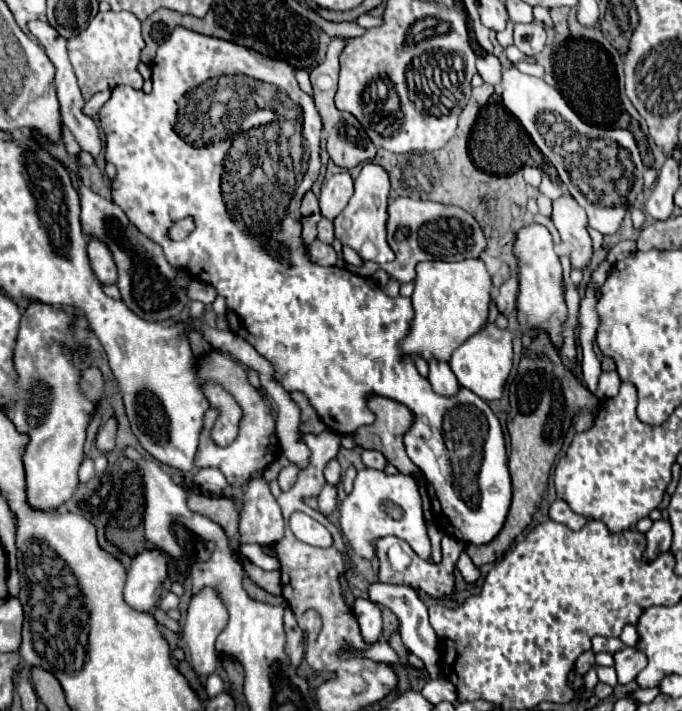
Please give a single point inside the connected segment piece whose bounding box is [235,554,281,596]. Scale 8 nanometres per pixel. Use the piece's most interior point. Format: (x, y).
(271, 581)

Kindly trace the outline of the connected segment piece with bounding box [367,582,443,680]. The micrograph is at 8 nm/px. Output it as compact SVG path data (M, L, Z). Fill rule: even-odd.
M373 582L367 588L369 598L377 604L387 606L389 610L393 610L397 614L397 618L401 620L401 640L407 646L409 652L413 652L415 656L419 656L425 662L425 670L429 674L431 680L441 678L441 668L439 668L439 654L437 654L437 636L435 630L429 624L429 616L427 616L427 606L425 602L417 596L417 590L409 588L409 586L395 586L395 584L383 584L383 582Z

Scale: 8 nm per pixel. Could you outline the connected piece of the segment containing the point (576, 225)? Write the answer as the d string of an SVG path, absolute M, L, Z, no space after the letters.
M571 194L559 196L553 200L551 220L555 222L555 228L559 230L561 240L573 246L571 250L573 268L585 270L589 266L593 248L591 248L591 238L587 234L587 216L583 208L575 202Z

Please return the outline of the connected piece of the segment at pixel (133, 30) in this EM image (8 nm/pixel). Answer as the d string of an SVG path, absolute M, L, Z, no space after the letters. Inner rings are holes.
M113 10L99 12L91 20L87 30L67 40L69 60L73 64L73 70L85 100L89 100L95 92L113 88L127 80L129 80L129 86L141 88L143 78L137 72L137 64L139 64L139 54L143 46L145 42L141 38L141 22L137 20L137 16L131 12L113 12Z

